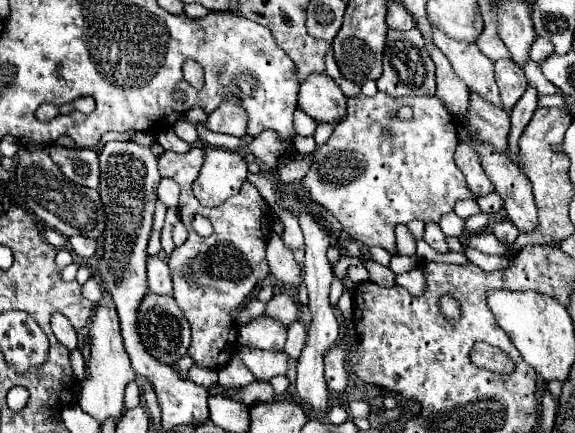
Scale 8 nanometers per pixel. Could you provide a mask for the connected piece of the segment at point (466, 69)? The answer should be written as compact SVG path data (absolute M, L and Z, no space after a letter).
M433 28L433 44L449 58L455 74L465 80L471 92L483 96L483 100L487 100L489 104L503 108L493 78L493 62L479 52L477 44L451 40L437 28Z

